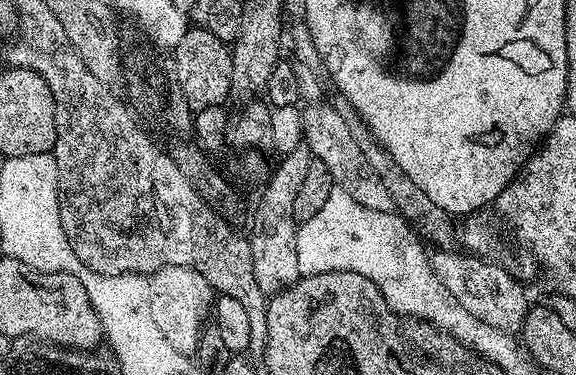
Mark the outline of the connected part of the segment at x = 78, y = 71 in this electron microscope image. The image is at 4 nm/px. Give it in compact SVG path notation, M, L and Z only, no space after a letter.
M50 26L50 28L54 30L54 48L46 56L42 54L42 56L36 58L36 62L34 62L34 66L36 66L34 74L42 74L42 78L46 78L46 86L50 86L50 94L54 94L54 102L56 103L54 106L56 145L53 146L51 154L56 159L56 169L58 170L58 210L62 218L62 230L66 234L66 238L70 242L74 254L78 254L78 258L90 270L94 270L98 274L106 274L107 276L117 276L118 274L126 274L127 272L151 274L162 270L166 266L190 266L190 270L198 270L198 274L202 274L202 278L206 278L206 282L210 282L213 293L234 298L246 309L246 315L250 322L250 349L253 353L256 352L256 354L263 353L269 297L258 286L258 278L254 276L254 258L252 257L252 251L247 239L243 235L240 237L224 221L227 219L203 200L194 190L194 186L190 186L190 182L184 177L182 170L178 170L178 166L172 161L171 155L167 151L163 152L136 125L137 117L134 115L133 109L123 99L120 101L112 93L115 91L110 90L109 85L98 82L98 78L94 78L94 74L90 74L90 70L86 70L86 62L82 62L82 58L74 50L70 38L66 38L66 30L62 30L62 26Z

